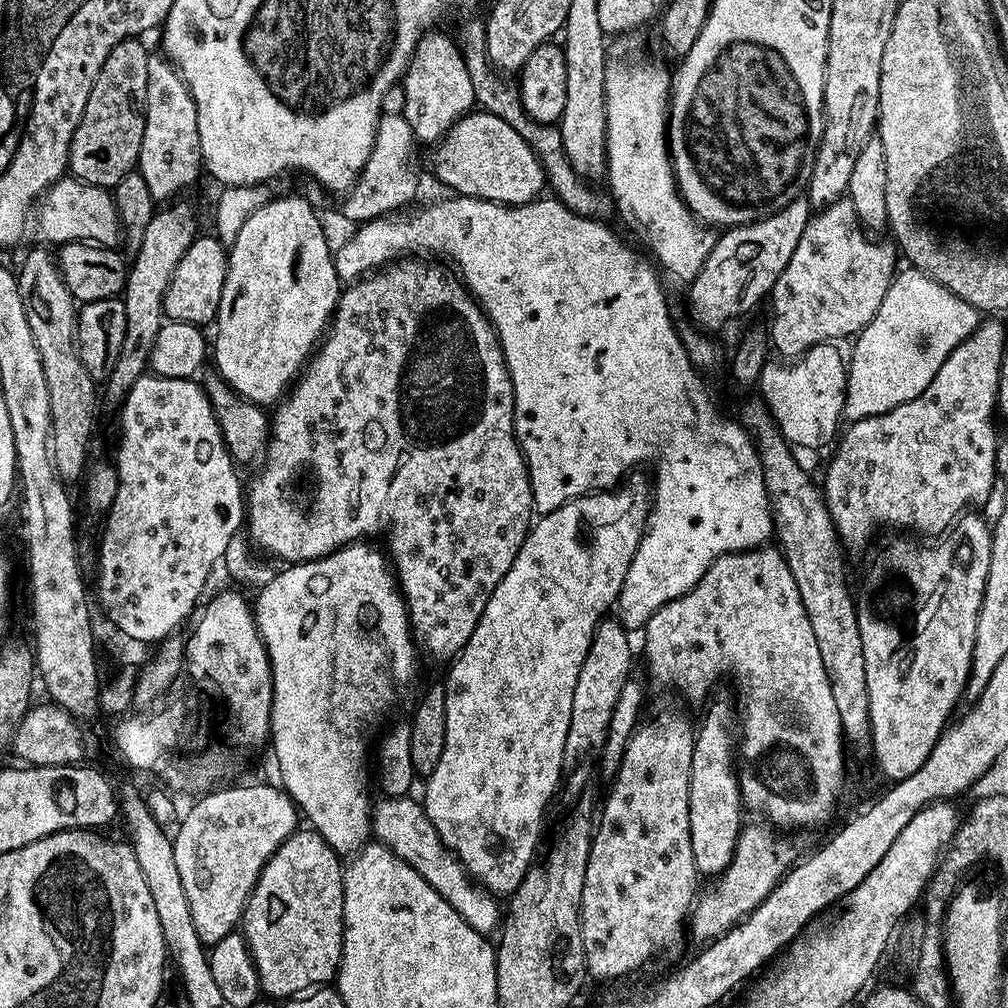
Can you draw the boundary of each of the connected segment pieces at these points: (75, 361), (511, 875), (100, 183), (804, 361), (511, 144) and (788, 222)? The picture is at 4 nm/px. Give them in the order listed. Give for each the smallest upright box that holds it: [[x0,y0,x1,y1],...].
[[18,247,98,481],[422,470,654,898],[68,39,149,189],[758,342,847,448],[431,110,546,204],[687,198,810,334]]

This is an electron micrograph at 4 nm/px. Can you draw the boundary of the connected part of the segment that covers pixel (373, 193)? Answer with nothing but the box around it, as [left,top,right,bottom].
[343,115,418,224]

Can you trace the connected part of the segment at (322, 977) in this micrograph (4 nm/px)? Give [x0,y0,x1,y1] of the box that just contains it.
[242,830,344,998]

